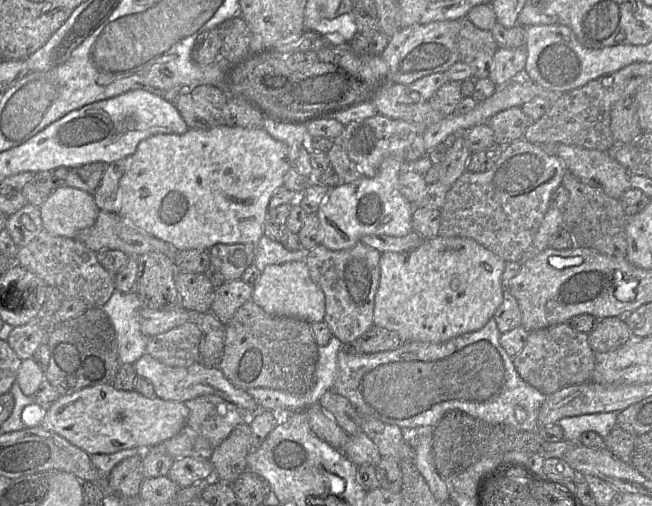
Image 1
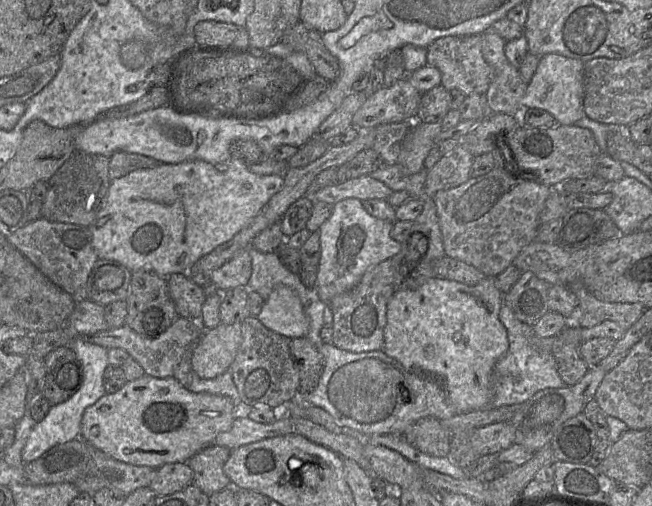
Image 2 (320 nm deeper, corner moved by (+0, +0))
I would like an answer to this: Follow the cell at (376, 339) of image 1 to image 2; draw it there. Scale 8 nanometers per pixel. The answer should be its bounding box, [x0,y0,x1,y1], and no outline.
[290,337,324,396]

